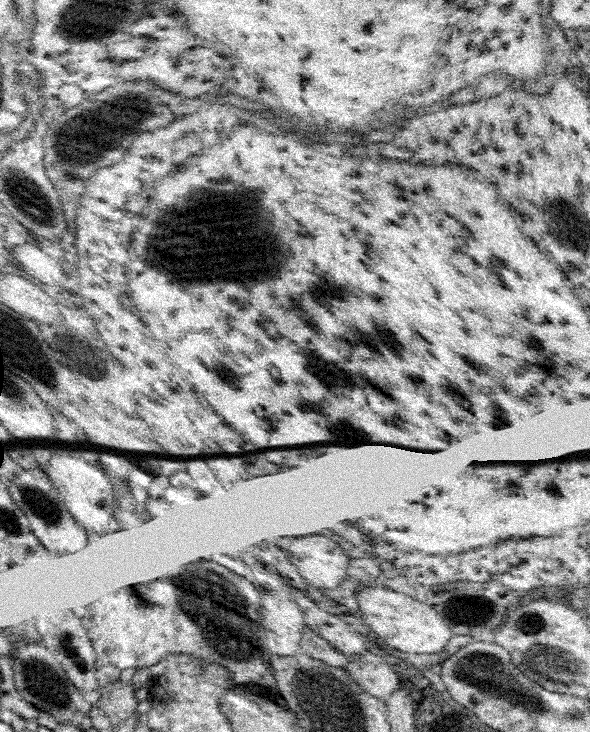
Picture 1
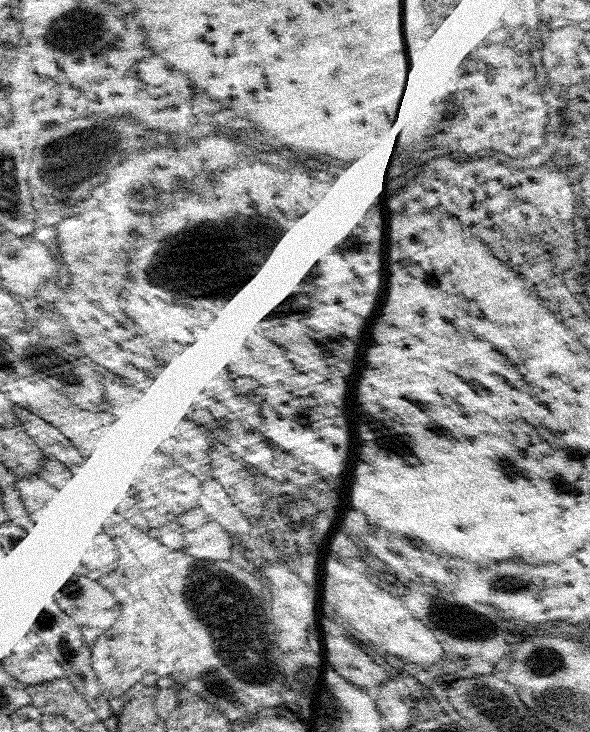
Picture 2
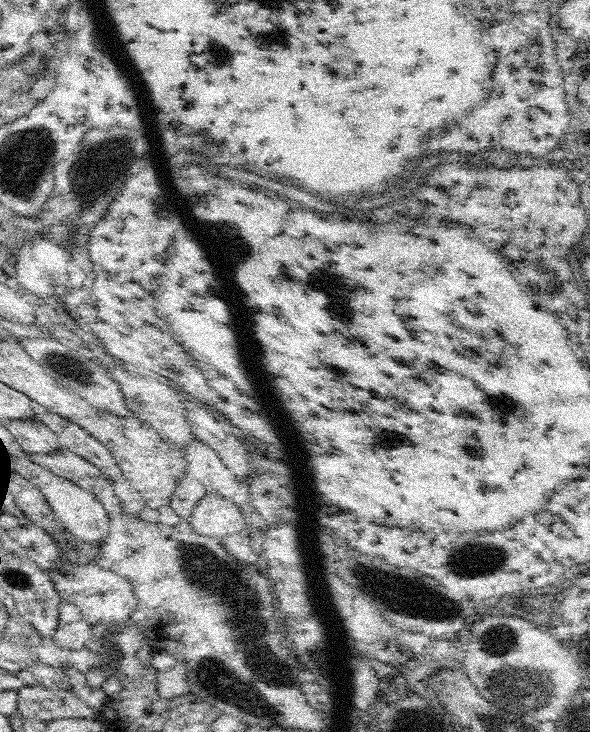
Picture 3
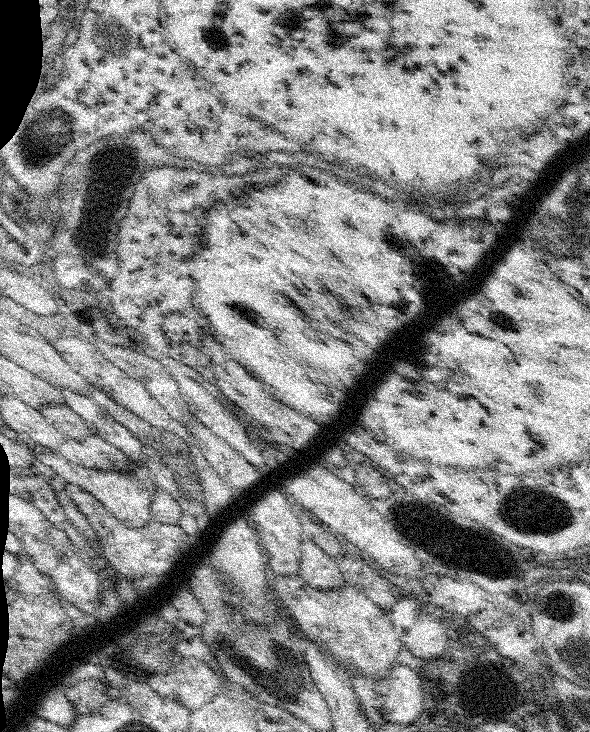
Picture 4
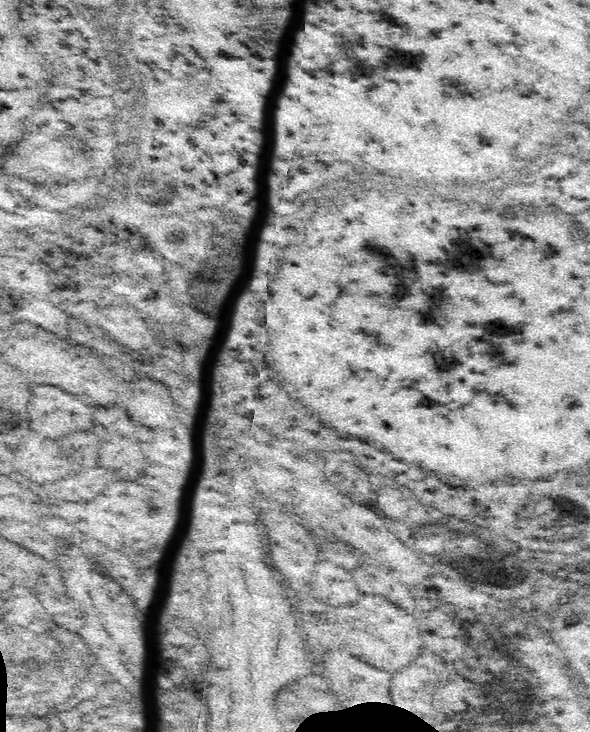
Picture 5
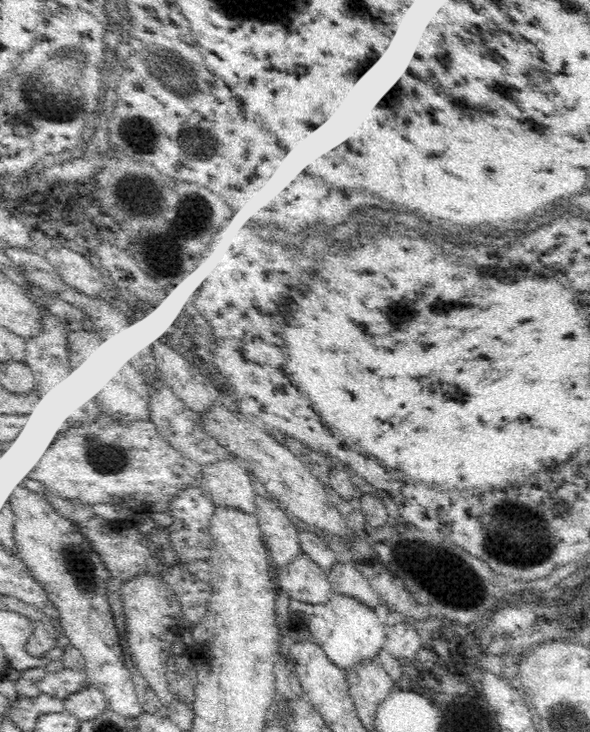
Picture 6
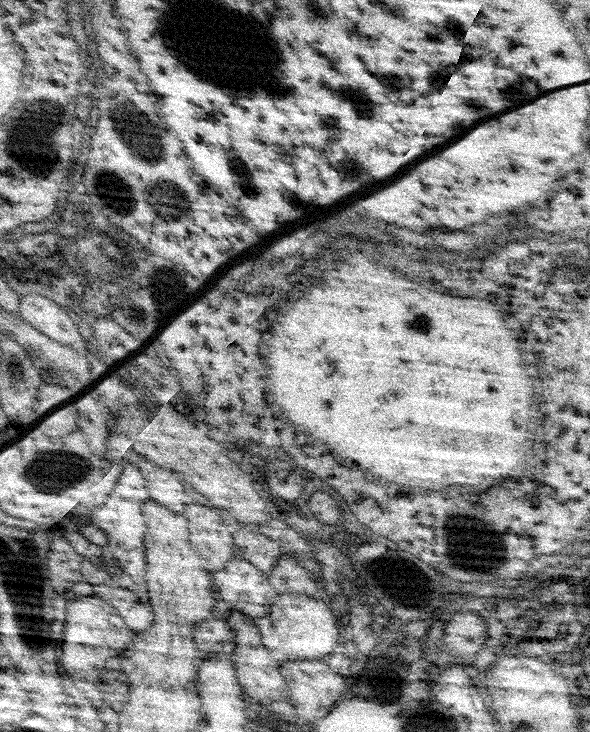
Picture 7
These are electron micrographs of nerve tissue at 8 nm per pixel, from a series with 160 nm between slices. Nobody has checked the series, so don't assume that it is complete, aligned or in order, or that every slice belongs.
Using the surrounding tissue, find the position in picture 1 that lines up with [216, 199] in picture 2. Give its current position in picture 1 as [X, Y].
[220, 176]

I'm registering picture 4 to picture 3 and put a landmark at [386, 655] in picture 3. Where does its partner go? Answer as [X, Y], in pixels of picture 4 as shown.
[447, 614]

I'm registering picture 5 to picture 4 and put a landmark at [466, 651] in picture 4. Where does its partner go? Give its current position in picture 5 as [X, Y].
[487, 659]

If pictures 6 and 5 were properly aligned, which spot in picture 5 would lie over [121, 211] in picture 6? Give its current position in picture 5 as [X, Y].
[163, 259]

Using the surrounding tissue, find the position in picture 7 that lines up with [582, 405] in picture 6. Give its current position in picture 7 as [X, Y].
[540, 432]

